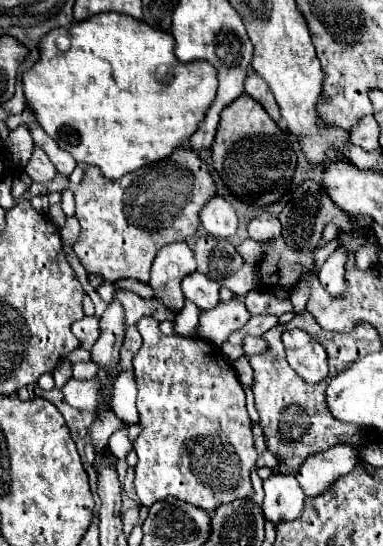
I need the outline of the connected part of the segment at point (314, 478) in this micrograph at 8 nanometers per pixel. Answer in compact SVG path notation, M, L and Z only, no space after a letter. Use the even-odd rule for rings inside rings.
M333 446L325 452L307 456L297 470L295 478L301 484L305 496L319 496L333 480L349 474L359 462L359 450L353 446Z

